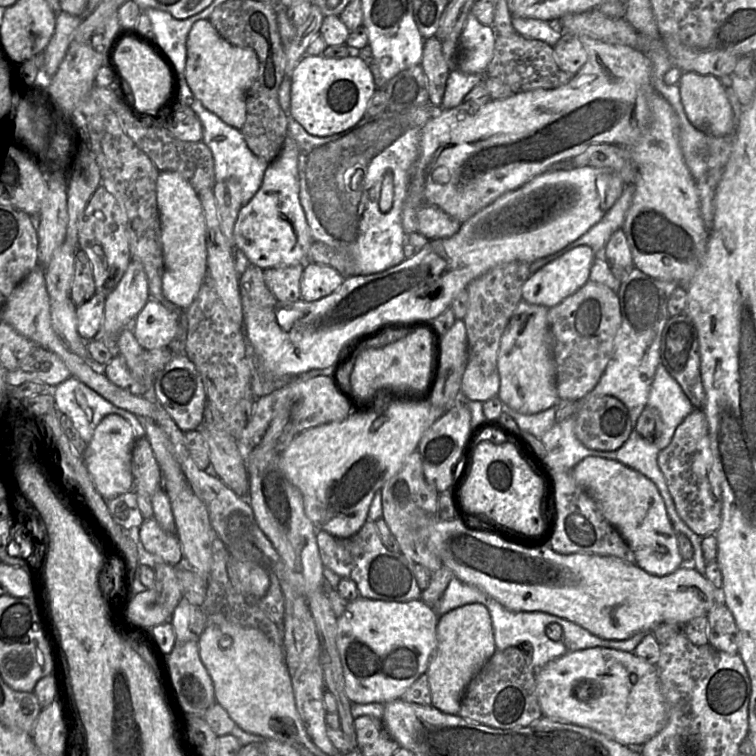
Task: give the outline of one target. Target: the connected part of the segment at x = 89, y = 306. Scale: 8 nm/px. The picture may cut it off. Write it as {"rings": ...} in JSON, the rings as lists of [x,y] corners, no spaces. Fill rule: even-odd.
{"rings":[[[95,294],[76,308],[77,331],[84,341],[99,339],[104,317],[105,297]]]}

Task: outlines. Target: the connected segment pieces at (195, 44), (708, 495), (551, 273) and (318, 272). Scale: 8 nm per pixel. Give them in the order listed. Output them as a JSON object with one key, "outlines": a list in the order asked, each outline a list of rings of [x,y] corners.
{"outlines":[[[[209,20],[197,21],[187,41],[185,80],[203,106],[227,125],[241,130],[246,119],[246,93],[257,75],[258,60],[249,48],[240,48],[224,40]]],[[[693,410],[677,427],[670,444],[659,453],[658,465],[683,522],[702,538],[715,535],[722,520],[722,495],[713,470],[708,421],[703,410]]],[[[580,245],[546,264],[526,280],[522,288],[522,300],[548,309],[560,304],[589,281],[591,266],[596,255],[603,255],[603,252],[596,254],[591,247]]],[[[307,262],[300,280],[301,299],[314,302],[335,292],[344,282],[344,277],[325,264]]]]}

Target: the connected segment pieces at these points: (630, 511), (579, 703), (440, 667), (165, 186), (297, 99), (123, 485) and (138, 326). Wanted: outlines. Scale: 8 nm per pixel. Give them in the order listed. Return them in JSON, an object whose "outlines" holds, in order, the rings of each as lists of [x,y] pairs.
{"outlines":[[[[586,457],[572,470],[576,482],[595,500],[605,519],[633,551],[636,564],[655,576],[666,576],[680,567],[694,568],[694,558],[683,562],[678,535],[656,485],[642,473],[615,460]]],[[[606,647],[567,651],[536,671],[535,687],[544,716],[590,728],[629,747],[640,748],[658,734],[667,721],[667,706],[657,668],[633,652]]],[[[466,604],[439,616],[437,645],[426,671],[431,705],[444,713],[458,715],[467,685],[495,652],[491,616],[484,605]]],[[[160,172],[157,178],[156,193],[164,261],[163,293],[170,302],[186,311],[196,298],[208,274],[203,207],[198,193],[177,172]]],[[[304,56],[290,80],[289,115],[317,137],[329,137],[357,125],[366,116],[366,109],[377,90],[369,66],[359,57],[351,56],[342,59]]],[[[117,414],[105,416],[88,442],[83,459],[96,490],[105,500],[110,500],[132,490],[134,444],[135,436],[132,426]]],[[[149,299],[132,322],[132,332],[142,349],[162,349],[175,339],[177,322],[175,314]]]]}

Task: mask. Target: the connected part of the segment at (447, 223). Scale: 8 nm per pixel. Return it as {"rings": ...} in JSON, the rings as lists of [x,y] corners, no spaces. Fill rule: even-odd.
{"rings":[[[424,204],[417,211],[417,229],[430,241],[449,238],[456,234],[461,223],[440,208]]]}

